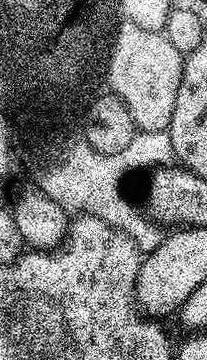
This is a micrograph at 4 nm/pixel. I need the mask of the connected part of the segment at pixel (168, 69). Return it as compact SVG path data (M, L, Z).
M123 27L119 43L115 47L115 63L110 68L110 90L130 109L136 128L140 131L166 131L173 121L173 105L177 105L177 89L183 76L185 56L173 45L169 45L167 36L141 27Z

